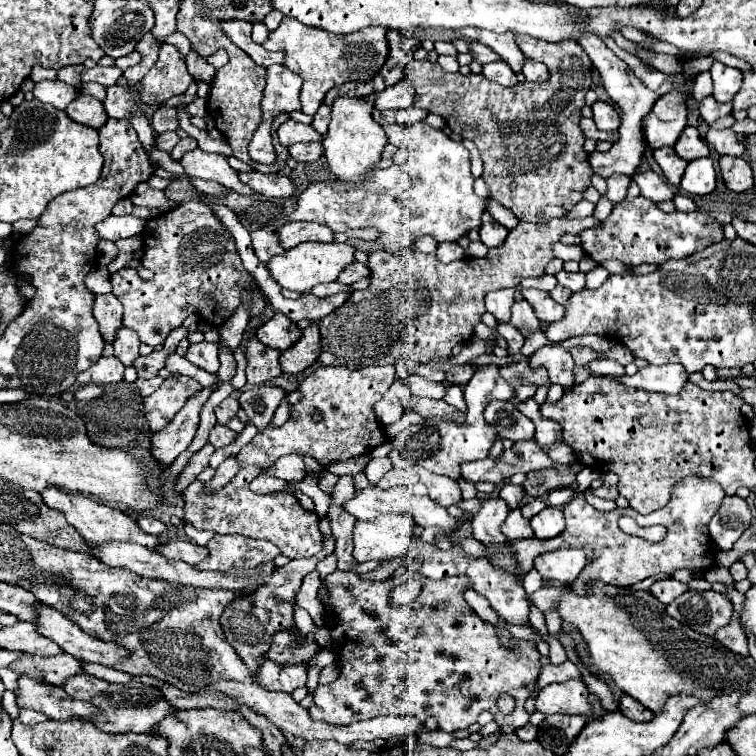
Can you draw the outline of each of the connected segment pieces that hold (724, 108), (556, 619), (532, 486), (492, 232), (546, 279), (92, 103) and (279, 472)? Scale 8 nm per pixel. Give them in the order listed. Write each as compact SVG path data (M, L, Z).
M707 97L703 99L703 103L699 103L699 111L701 111L701 117L711 125L715 123L719 117L725 117L729 115L733 109L731 103L717 103L713 97Z
M551 611L545 614L545 620L549 634L558 638L559 630L562 627L562 621L557 611Z
M575 463L571 465L571 469L565 475L559 475L555 469L537 469L527 473L527 479L523 483L523 491L529 497L543 497L555 489L563 489L563 487L571 487L575 483L577 473L581 471L581 467Z
M493 221L493 223L483 223L479 235L481 235L481 241L483 241L487 247L501 247L501 245L505 243L507 235L509 235L509 229L503 227L503 225L499 225L497 221Z
M543 275L543 277L529 277L529 279L523 279L521 287L527 287L527 289L541 289L541 291L551 291L553 287L557 285L557 279L555 275Z
M77 95L65 109L65 113L81 125L93 127L93 129L101 129L107 123L107 111L103 107L103 103L99 103L95 97L91 95Z
M285 455L273 467L269 467L267 473L285 481L301 481L305 477L305 463L297 455Z

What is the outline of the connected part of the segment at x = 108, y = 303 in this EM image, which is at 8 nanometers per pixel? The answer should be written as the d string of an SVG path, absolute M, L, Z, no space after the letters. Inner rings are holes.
M113 293L107 295L97 295L95 305L93 305L93 317L99 323L99 331L105 339L105 343L113 343L115 335L121 327L121 315L123 315L123 305Z

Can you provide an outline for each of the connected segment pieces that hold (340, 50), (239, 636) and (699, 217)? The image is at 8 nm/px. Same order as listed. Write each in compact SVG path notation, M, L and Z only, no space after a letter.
M283 17L281 25L269 33L263 47L285 51L283 65L303 79L301 111L307 115L315 115L315 111L321 105L321 99L329 89L343 85L347 81L367 81L371 79L371 75L379 71L379 67L383 67L387 59L385 35L385 27L365 27L363 31L351 35L331 35L327 31L319 31L317 27L307 27L297 19Z
M323 537L323 549L321 553L307 557L307 559L291 559L285 567L277 567L275 573L271 575L271 579L267 581L267 585L261 585L253 595L249 597L235 597L231 605L225 607L223 617L221 617L221 627L223 633L227 637L227 641L235 647L235 651L239 653L239 657L243 659L243 663L249 667L251 673L257 671L257 667L267 659L267 651L271 647L273 635L277 631L287 631L293 633L295 639L295 647L299 647L305 639L305 635L301 631L297 631L295 627L295 619L293 619L293 607L295 607L295 593L299 591L299 583L301 579L315 569L315 565L331 555L335 549L335 537Z
M633 181L627 197L615 205L611 215L599 227L585 229L579 237L585 255L595 259L597 263L603 263L607 259L617 259L621 263L631 263L631 265L641 265L641 263L661 265L667 259L683 259L721 241L723 227L719 221L715 221L713 217L709 217L699 209L693 213L679 213L679 211L663 213L653 201L641 195L639 187Z

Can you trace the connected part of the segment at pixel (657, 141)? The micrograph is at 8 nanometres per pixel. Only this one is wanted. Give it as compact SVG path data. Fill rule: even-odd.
M665 93L659 97L643 117L643 135L651 149L665 145L675 145L681 131L687 127L687 105L677 101L675 93Z

